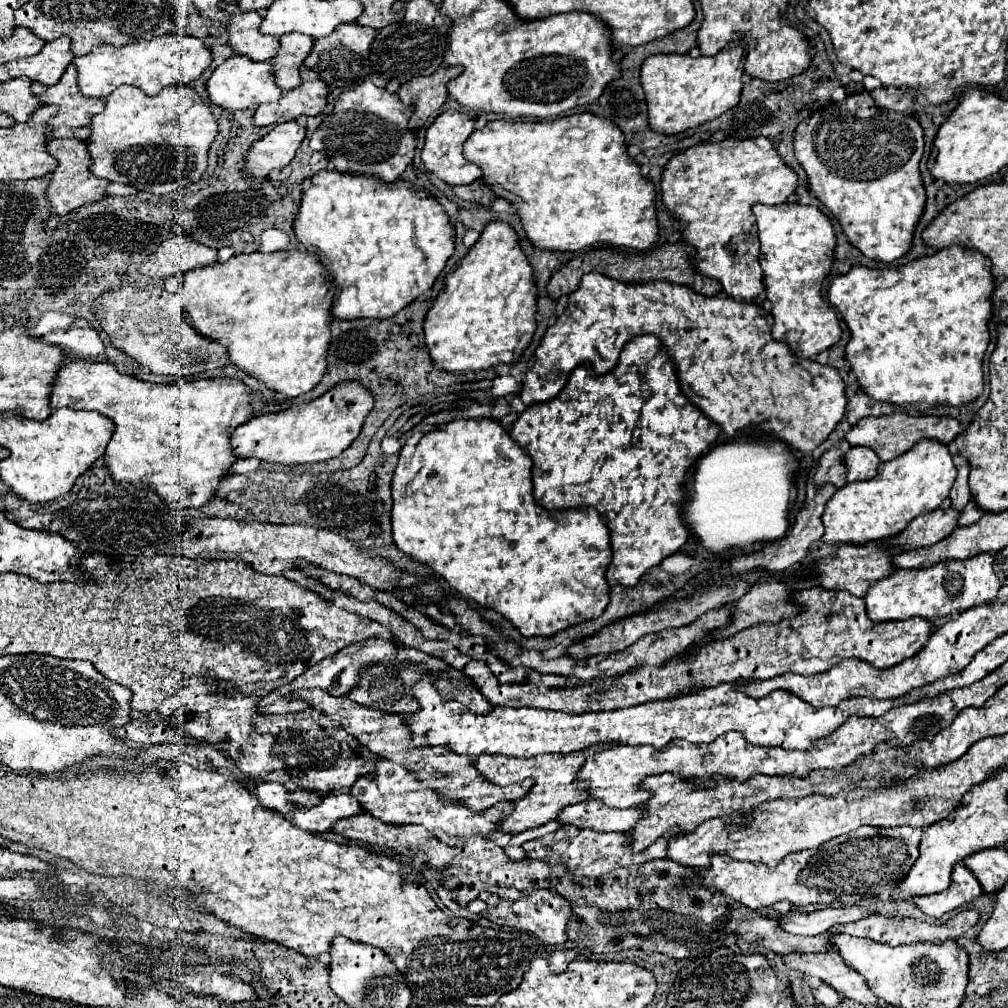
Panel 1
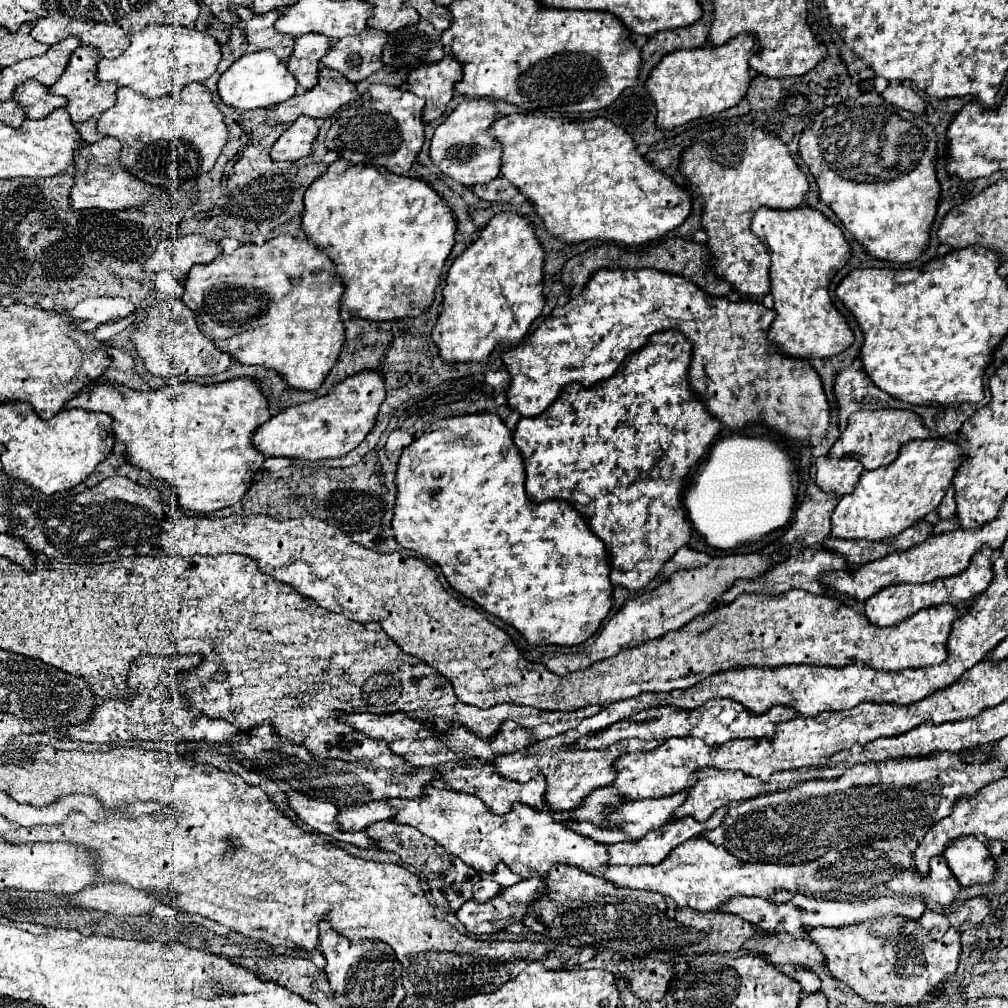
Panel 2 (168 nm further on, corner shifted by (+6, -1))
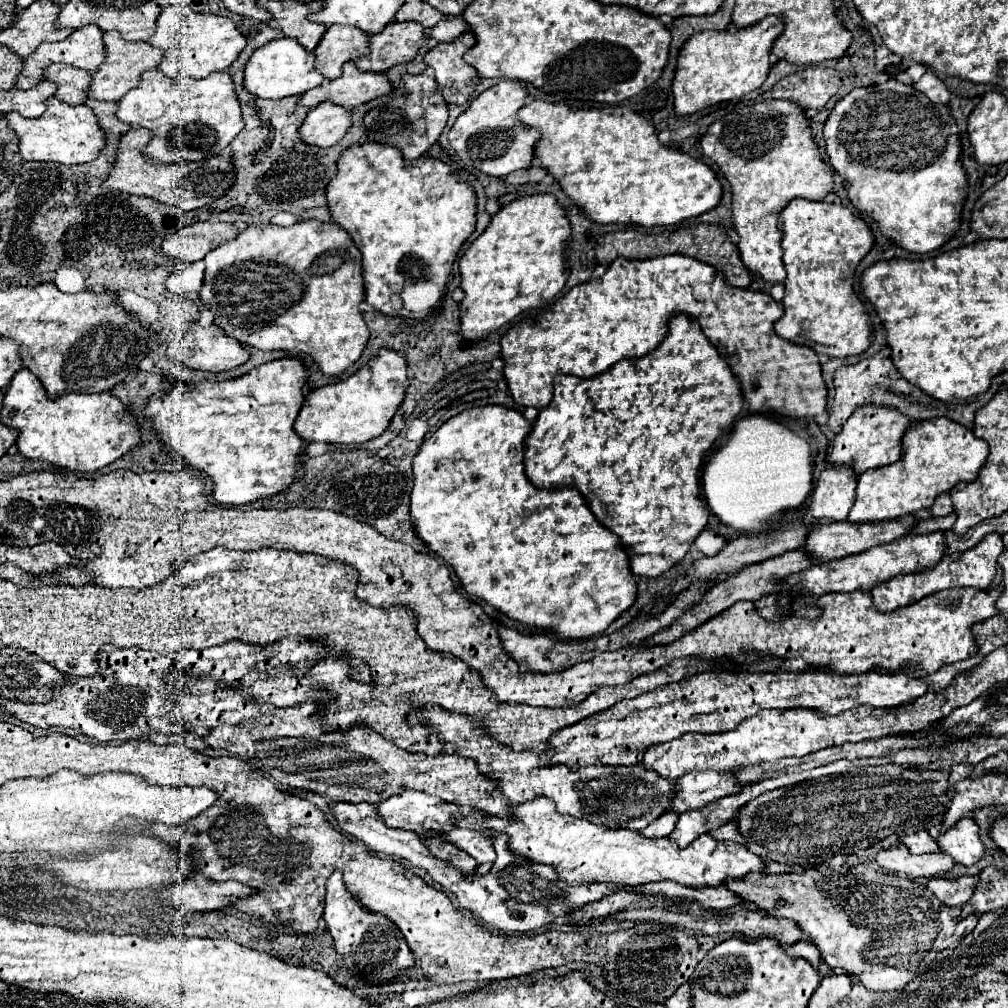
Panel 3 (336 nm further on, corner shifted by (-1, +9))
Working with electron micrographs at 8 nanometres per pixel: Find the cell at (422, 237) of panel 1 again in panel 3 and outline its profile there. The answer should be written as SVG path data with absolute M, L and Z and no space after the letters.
M364 142L352 144L338 160L338 174L326 188L332 220L350 232L362 252L362 272L366 286L366 302L388 316L424 318L446 294L452 264L460 246L476 230L476 192L468 182L452 176L448 164L440 158L404 160L394 146Z

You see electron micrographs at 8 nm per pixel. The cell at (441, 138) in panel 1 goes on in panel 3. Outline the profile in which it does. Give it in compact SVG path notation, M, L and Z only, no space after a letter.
M500 80L496 86L474 98L470 108L458 116L452 130L448 132L448 140L460 160L464 164L474 164L474 168L484 174L500 178L520 168L528 168L534 158L536 142L542 134L522 124L516 116L526 104L526 98L528 90L518 80Z

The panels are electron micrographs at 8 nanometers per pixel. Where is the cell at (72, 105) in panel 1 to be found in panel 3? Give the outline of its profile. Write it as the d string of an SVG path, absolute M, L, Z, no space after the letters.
M116 30L104 32L104 44L106 44L108 56L106 56L102 68L98 68L98 72L94 74L94 80L92 80L90 98L94 98L94 100L118 102L128 90L138 86L138 80L144 72L154 70L162 62L162 52L158 52L158 48L154 48L148 42L128 42Z

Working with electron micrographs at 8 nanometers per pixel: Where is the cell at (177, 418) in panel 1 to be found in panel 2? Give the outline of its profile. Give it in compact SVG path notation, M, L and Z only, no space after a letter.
M251 378L219 384L181 382L149 392L95 382L71 398L65 408L109 414L113 418L115 442L125 446L123 460L171 484L179 504L191 512L207 514L235 504L265 460L251 446L251 434L271 414L259 384Z

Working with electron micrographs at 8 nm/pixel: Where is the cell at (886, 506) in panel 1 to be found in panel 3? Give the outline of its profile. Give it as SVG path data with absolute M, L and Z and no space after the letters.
M934 418L914 422L902 436L902 456L898 462L868 470L858 478L856 502L848 514L848 522L882 522L930 508L942 492L952 490L958 482L974 482L988 458L988 444L974 436L966 426Z

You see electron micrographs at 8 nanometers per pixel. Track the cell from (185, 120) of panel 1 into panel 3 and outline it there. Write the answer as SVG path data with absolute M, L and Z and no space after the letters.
M150 70L142 76L138 88L132 88L122 96L116 116L122 122L150 128L154 136L146 152L152 160L164 164L216 156L244 128L240 100L228 72L214 72L204 80L174 80L160 70Z

